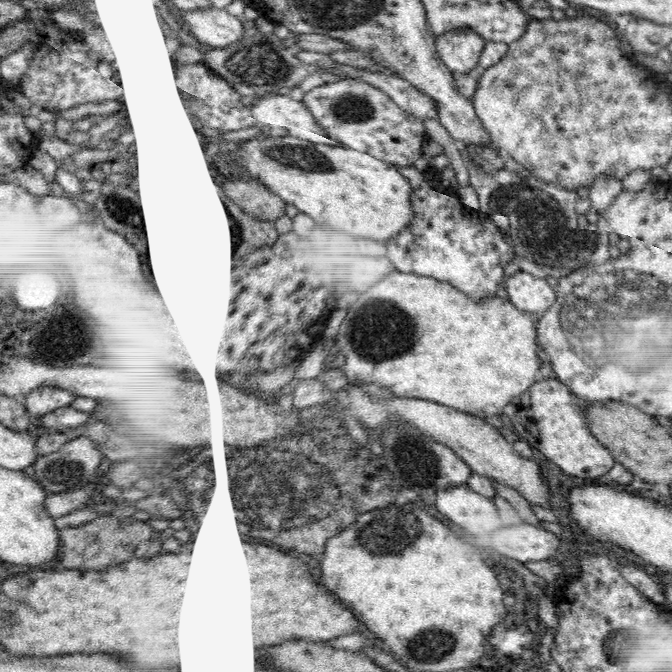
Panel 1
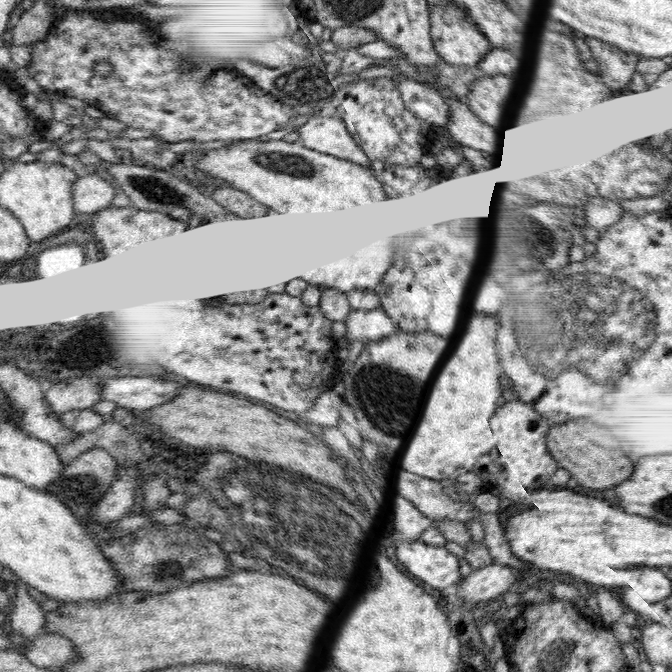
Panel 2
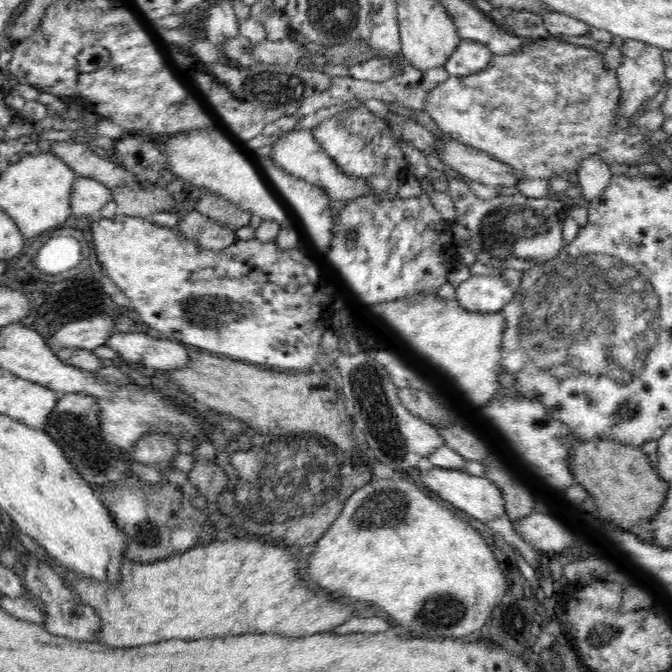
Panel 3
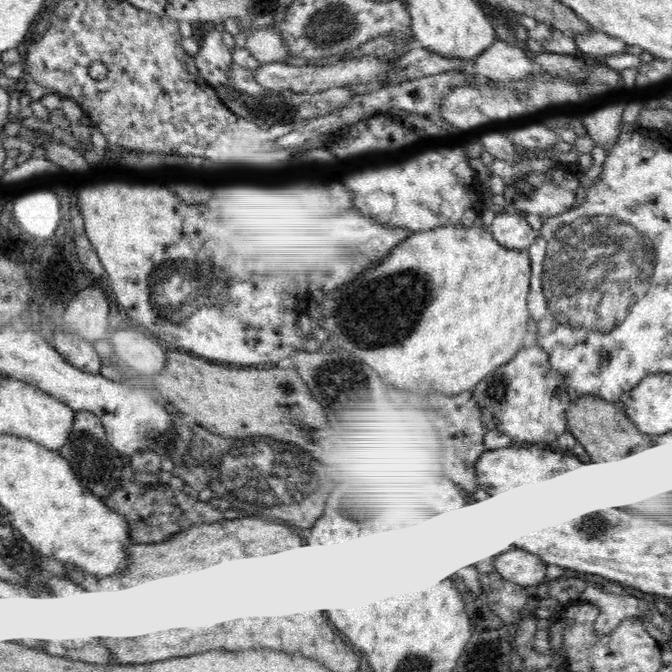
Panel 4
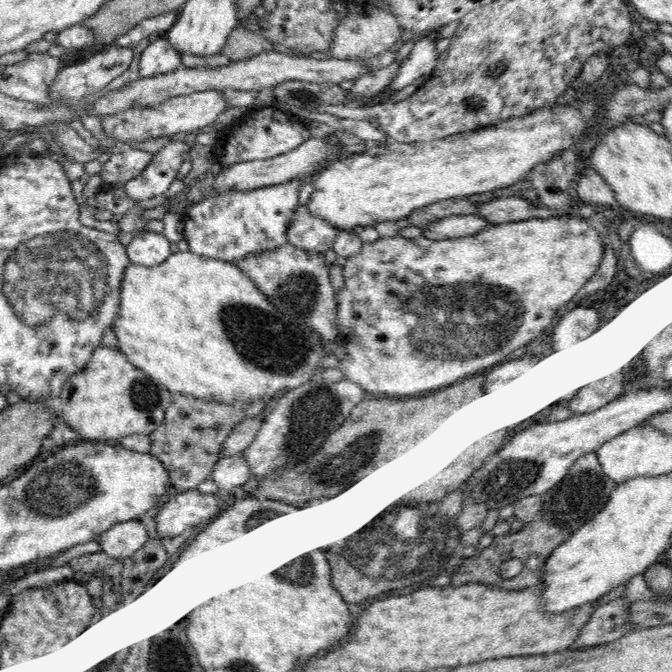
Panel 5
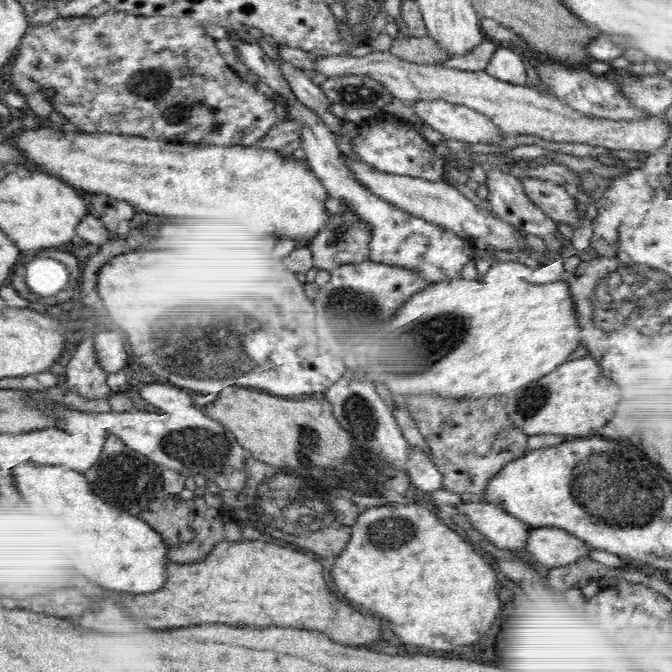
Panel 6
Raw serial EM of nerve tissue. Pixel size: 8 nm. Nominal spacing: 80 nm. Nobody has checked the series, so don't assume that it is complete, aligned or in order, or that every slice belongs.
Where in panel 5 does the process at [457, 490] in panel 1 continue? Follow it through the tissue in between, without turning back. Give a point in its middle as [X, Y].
[189, 509]

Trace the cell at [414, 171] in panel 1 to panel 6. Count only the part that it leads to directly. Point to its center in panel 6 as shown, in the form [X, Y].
[399, 240]

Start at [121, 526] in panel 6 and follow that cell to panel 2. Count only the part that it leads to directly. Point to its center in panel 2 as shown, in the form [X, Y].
[34, 534]

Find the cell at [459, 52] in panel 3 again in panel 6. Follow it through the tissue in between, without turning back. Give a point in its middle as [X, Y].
[507, 65]

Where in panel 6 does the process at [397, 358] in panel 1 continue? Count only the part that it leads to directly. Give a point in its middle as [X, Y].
[481, 334]

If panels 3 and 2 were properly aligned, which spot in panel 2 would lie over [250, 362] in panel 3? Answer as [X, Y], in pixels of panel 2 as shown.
[250, 400]

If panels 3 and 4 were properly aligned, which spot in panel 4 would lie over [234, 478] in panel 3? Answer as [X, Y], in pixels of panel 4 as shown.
[204, 471]

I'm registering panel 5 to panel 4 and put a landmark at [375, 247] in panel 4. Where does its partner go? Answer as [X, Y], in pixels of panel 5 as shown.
[283, 286]

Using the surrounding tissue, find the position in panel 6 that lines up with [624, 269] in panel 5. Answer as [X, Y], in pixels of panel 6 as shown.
[70, 297]

